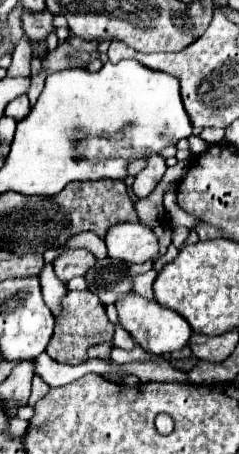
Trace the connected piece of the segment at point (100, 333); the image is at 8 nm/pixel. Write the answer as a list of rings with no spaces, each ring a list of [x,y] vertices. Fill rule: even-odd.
[[[68,291],[62,299],[60,299],[62,311],[56,317],[56,327],[54,327],[54,335],[46,347],[46,353],[58,361],[58,363],[68,363],[68,365],[78,365],[84,363],[86,351],[92,345],[104,343],[104,341],[112,341],[114,337],[114,325],[108,321],[104,305],[100,303],[100,299],[90,293],[90,291]]]

